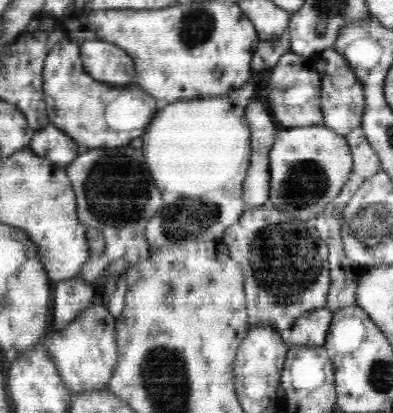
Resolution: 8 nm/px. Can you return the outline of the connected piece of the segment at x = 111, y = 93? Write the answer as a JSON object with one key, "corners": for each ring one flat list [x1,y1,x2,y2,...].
{"corners":[[64,36,62,41,59,41,46,56,45,65,43,69,43,92,45,95,45,102,47,107,48,121,61,128,62,131,69,134,69,136,77,143,82,149,88,148,112,148,127,145,134,139,134,137,141,137,145,132,144,129,134,129,134,131,122,131,122,129,110,129,106,123,106,109,110,103,118,101,118,97,126,91,140,91,141,87,132,87,136,83,131,83,126,87,114,86,108,83,102,83,96,80,92,75,85,72,81,60,81,45,77,41,70,40,70,37]]}

